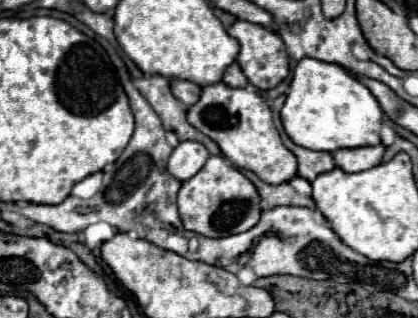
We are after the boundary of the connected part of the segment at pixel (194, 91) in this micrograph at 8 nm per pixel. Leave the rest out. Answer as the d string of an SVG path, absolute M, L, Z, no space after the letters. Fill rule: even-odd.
M173 80L171 90L173 90L175 98L179 98L183 104L191 106L191 104L195 104L199 100L201 86L197 86L195 82L187 82L187 80Z

